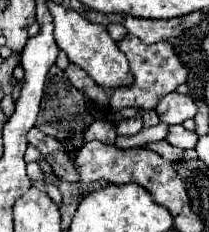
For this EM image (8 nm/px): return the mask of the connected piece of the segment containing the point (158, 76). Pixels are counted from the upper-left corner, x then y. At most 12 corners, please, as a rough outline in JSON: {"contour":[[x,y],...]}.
{"contour":[[126,37],[134,85],[100,89],[70,63],[70,83],[106,113],[154,109],[186,83],[188,69],[168,41]]}

